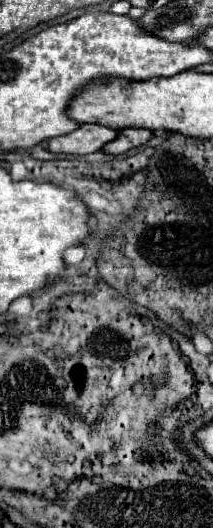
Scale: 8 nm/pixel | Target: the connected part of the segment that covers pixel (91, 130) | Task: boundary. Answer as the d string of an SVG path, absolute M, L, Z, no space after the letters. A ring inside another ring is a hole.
M79 125L73 133L63 137L53 137L47 141L47 149L51 153L67 153L67 155L87 155L99 151L105 143L115 139L117 131L111 131L103 125Z

